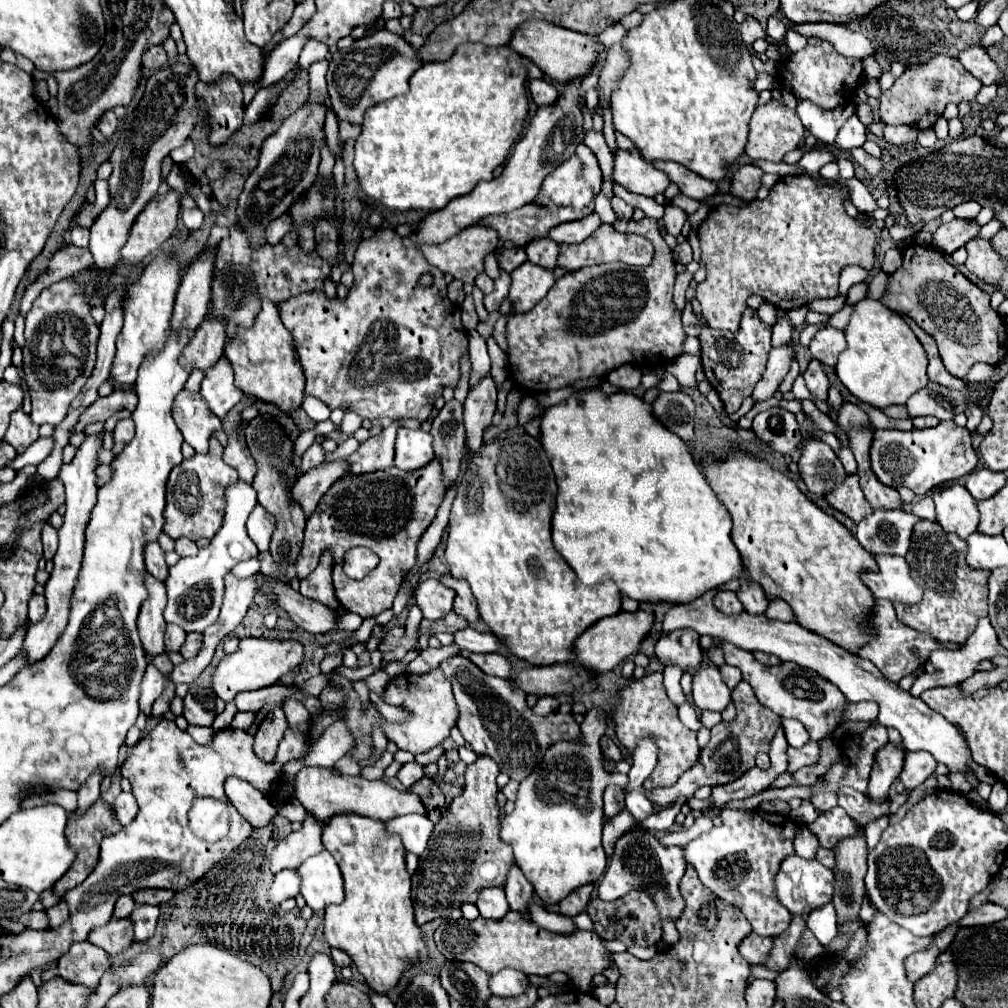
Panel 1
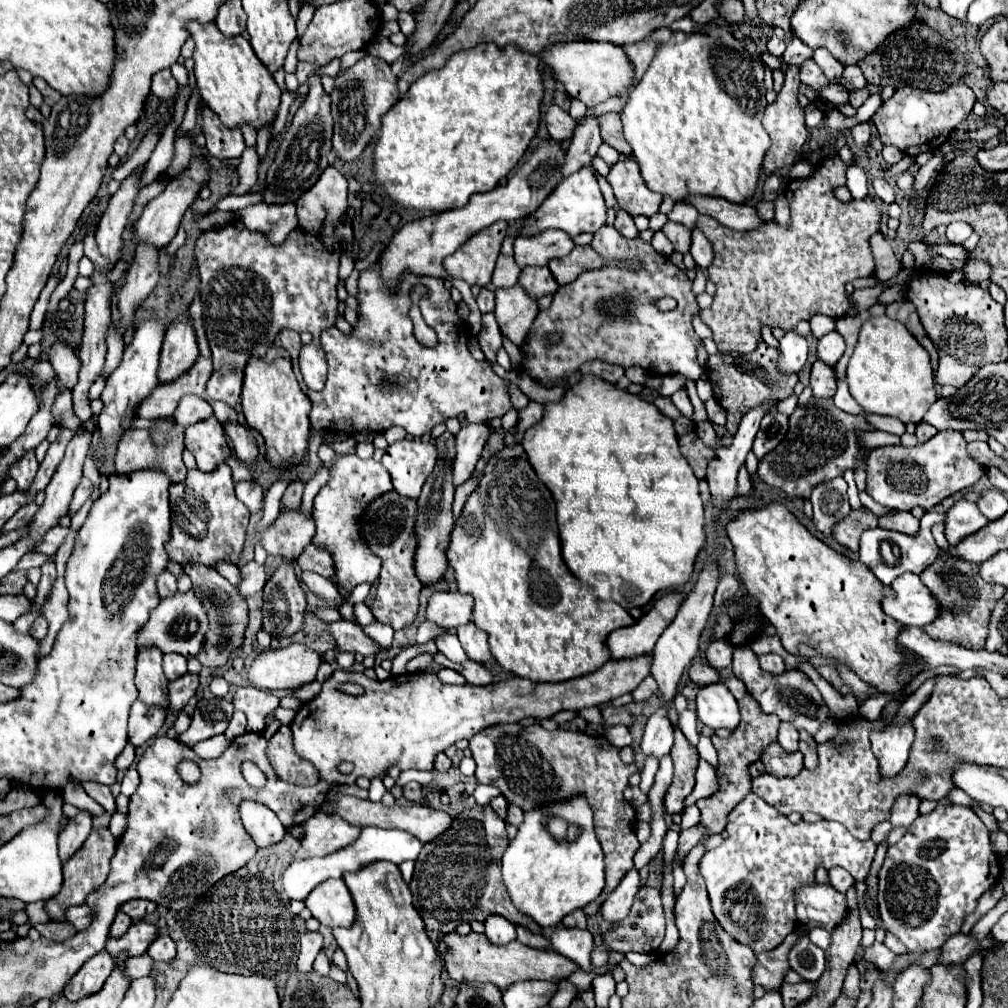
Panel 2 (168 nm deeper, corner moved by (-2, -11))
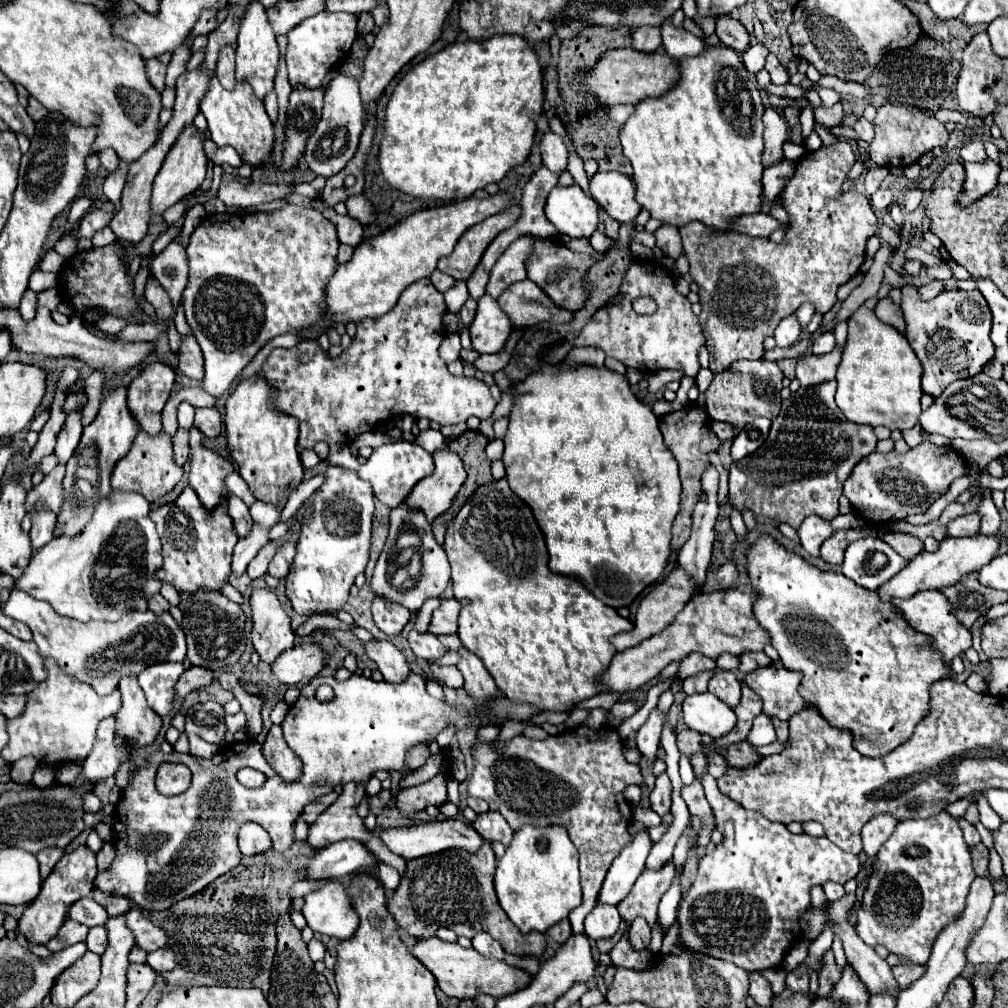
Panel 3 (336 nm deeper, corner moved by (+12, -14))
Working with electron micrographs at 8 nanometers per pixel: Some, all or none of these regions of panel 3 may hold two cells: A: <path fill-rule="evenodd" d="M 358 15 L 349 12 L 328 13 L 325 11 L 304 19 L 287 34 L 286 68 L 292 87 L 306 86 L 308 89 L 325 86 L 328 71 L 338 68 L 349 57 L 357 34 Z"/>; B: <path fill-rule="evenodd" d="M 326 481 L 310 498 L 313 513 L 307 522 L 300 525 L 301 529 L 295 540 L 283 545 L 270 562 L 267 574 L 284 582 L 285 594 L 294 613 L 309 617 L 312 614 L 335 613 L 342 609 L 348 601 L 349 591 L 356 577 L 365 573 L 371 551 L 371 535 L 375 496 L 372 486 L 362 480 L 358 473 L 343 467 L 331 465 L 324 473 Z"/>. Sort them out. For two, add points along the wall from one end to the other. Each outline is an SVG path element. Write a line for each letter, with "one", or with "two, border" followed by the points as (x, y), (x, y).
A: one
B: two, border (295, 539), (295, 554), (284, 581)

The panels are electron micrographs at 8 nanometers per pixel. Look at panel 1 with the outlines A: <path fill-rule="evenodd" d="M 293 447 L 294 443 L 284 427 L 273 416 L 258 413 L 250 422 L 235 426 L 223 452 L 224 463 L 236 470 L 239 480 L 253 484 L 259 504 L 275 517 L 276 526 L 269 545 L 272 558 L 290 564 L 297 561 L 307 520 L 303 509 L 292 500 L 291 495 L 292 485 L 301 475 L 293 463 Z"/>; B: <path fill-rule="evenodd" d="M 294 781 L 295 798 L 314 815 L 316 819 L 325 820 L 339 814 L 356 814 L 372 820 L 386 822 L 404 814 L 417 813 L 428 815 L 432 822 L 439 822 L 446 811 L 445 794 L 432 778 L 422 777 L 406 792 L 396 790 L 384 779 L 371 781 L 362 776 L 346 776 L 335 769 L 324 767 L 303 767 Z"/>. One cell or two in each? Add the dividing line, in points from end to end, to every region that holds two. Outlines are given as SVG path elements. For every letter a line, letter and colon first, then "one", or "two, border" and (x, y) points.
A: two, border (242, 424), (239, 434), (245, 441), (246, 449), (256, 468), (252, 482)
B: two, border (408, 791), (415, 793), (419, 797), (427, 814)

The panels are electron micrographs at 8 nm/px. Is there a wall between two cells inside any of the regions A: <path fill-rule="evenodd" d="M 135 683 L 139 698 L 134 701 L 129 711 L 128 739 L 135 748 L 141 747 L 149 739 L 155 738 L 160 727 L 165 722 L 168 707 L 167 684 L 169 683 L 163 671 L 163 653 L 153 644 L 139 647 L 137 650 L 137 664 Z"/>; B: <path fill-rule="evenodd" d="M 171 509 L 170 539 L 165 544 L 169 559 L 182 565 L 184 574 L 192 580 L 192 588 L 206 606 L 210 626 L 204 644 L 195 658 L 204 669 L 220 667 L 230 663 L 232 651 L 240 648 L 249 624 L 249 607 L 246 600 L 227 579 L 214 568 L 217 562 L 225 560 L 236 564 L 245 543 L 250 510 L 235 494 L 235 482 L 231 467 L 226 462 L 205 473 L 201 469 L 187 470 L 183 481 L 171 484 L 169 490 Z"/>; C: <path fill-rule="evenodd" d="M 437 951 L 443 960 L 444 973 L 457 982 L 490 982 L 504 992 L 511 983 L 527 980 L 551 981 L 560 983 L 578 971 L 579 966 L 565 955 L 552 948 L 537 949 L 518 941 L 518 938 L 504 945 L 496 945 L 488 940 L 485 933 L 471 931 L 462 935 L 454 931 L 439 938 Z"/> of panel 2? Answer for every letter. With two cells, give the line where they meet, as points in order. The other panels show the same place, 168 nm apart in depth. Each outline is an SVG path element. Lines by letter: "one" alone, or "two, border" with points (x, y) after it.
A: two, border (139, 697), (148, 704), (158, 704), (166, 710)
B: two, border (182, 565), (186, 562), (199, 561), (213, 568)
C: one

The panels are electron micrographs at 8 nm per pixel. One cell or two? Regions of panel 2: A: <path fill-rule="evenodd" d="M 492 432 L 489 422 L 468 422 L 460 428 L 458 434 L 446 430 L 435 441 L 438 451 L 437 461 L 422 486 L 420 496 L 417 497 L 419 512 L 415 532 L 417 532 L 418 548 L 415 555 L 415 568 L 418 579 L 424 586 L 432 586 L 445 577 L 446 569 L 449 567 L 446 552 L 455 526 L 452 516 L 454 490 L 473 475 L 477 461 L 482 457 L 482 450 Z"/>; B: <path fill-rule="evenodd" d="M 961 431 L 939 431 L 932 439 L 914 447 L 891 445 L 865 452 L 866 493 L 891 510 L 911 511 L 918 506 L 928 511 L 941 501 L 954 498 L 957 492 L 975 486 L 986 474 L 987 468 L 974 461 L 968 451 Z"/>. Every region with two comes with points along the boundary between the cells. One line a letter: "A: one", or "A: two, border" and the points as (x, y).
A: two, border (456, 434), (455, 456), (452, 466), (453, 482), (456, 486)
B: one

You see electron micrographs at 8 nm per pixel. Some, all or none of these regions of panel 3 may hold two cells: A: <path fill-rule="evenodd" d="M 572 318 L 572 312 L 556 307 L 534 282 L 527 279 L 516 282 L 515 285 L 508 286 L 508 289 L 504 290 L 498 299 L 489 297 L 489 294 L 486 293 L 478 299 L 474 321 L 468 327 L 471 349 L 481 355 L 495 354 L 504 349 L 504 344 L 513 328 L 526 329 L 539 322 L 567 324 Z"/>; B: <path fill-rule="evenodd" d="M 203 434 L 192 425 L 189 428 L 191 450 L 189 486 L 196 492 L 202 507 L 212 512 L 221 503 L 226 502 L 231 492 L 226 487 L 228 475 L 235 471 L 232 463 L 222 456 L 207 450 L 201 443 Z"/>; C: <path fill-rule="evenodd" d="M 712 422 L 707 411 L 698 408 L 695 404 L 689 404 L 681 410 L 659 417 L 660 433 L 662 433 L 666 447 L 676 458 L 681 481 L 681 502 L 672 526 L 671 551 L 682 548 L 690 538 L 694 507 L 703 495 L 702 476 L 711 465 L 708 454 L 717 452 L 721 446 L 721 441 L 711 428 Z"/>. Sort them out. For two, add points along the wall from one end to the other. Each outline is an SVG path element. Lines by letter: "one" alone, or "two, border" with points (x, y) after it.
A: two, border (497, 299), (496, 304), (513, 327)
B: one
C: one

